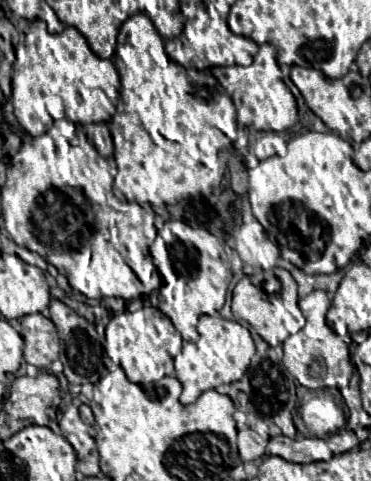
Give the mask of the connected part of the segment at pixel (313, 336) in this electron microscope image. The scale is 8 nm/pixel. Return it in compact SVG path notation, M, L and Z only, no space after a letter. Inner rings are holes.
M314 290L306 298L300 298L298 306L306 318L306 326L284 340L284 366L302 386L306 388L344 388L353 374L353 364L349 346L350 334L337 334L326 324L326 312L330 308L330 298L324 290Z

